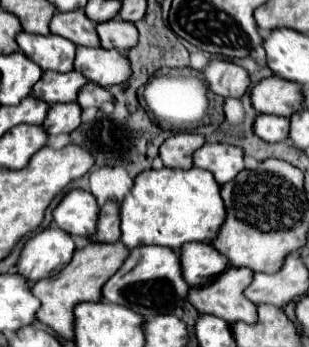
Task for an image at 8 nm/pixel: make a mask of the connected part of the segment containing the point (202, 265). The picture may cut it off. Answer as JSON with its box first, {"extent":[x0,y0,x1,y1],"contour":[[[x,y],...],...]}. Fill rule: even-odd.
{"extent":[181,242,229,286],"contour":[[[189,242],[181,246],[183,278],[189,286],[213,282],[215,276],[229,268],[229,260],[217,252],[209,242]]]}

